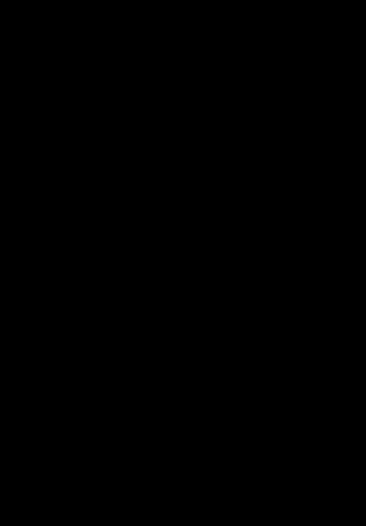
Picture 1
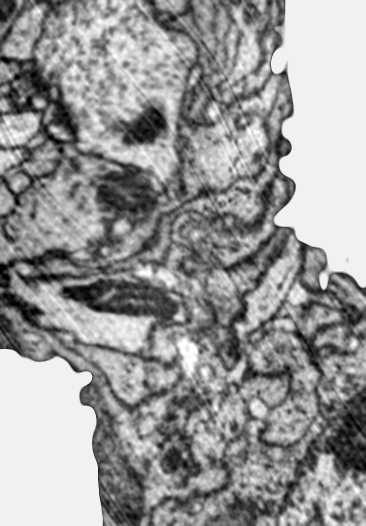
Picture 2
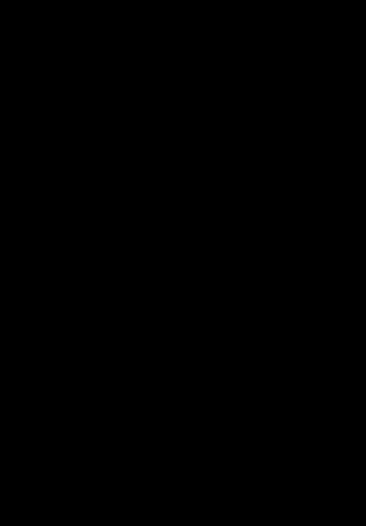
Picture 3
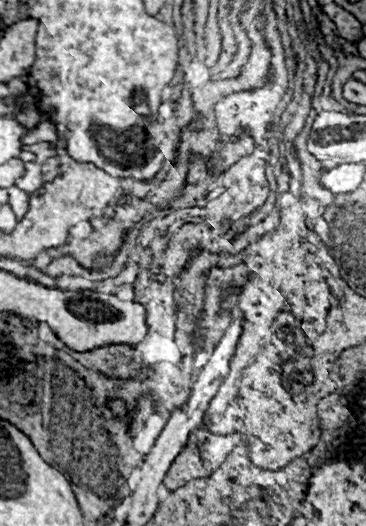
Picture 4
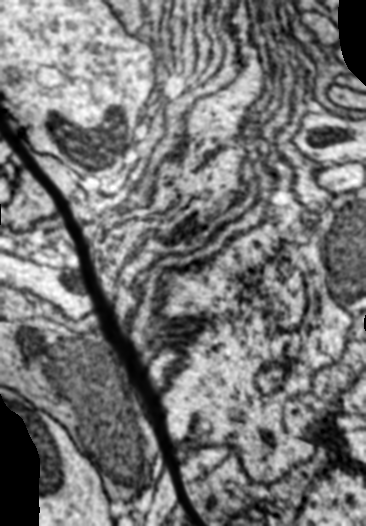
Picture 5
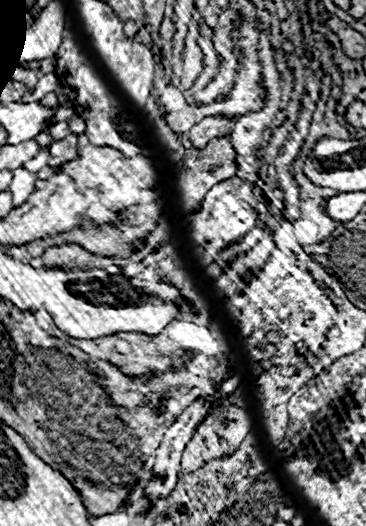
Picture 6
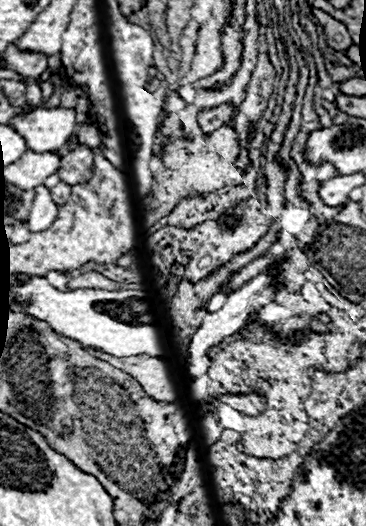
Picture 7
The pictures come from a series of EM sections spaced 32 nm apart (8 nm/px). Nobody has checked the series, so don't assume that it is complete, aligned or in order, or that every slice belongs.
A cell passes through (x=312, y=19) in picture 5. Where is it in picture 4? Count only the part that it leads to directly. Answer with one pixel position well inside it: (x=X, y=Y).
(x=349, y=27)

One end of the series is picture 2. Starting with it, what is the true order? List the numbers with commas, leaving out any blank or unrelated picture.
2, 7, 6, 4, 5

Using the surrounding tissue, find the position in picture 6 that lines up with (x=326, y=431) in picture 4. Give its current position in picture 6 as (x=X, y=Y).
(x=290, y=428)

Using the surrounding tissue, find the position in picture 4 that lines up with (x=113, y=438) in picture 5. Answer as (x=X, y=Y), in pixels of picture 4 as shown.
(x=83, y=452)

